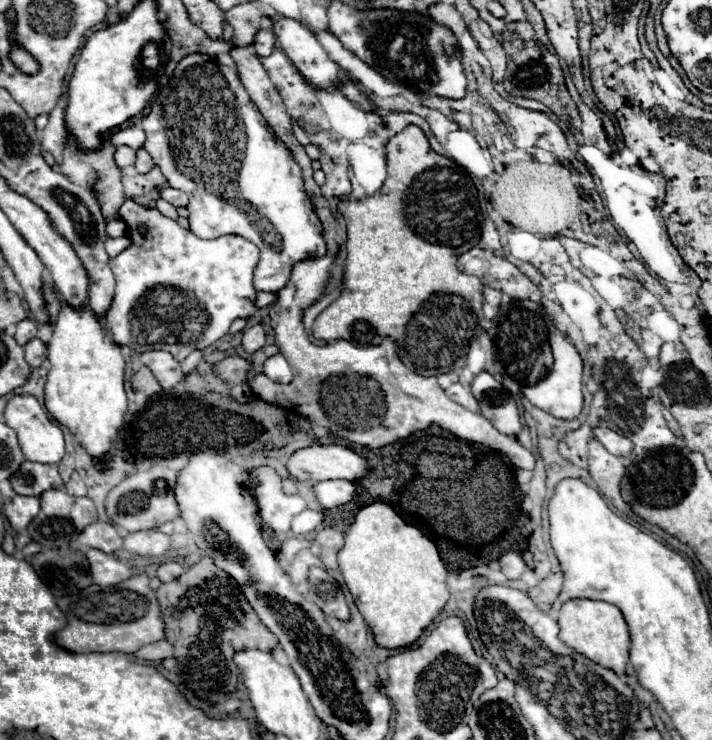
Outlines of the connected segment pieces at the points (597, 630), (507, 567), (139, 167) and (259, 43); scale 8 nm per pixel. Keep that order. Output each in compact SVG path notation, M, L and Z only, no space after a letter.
M568 600L558 614L560 624L560 640L580 652L582 656L590 658L592 662L612 668L618 676L626 672L628 666L628 650L630 650L630 636L628 626L622 612L608 602L602 600Z
M514 550L502 554L502 556L498 558L498 564L500 564L500 568L502 568L502 572L506 574L508 580L520 578L520 574L526 570L526 564L524 564L522 556L520 556L518 552L514 552Z
M144 148L138 150L138 158L136 158L134 168L136 168L138 174L146 174L146 172L150 172L154 168L154 160L152 160L152 156Z
M260 30L260 32L256 34L252 46L254 46L254 50L256 50L258 56L268 56L268 54L276 48L276 38L274 38L272 32L264 32L264 30Z

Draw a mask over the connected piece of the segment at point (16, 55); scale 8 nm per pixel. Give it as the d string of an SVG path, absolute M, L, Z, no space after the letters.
M16 46L16 48L10 52L10 60L12 60L12 64L14 64L18 70L22 70L24 74L36 74L36 72L38 72L36 60L34 60L24 48L20 48L20 46Z

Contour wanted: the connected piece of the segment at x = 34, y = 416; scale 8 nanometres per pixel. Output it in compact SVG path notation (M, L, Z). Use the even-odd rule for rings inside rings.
M22 394L22 396L12 396L6 404L4 410L4 422L14 428L18 434L20 448L30 462L42 462L42 464L58 464L64 456L64 434L56 420L48 414L48 410L36 400L36 396Z

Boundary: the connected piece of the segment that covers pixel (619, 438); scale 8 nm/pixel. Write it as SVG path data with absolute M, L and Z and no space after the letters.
M598 426L598 428L594 428L592 432L594 432L594 438L596 438L610 454L614 454L614 456L630 456L630 452L632 452L632 442L630 442L626 436L618 434L618 432L610 430L610 428L604 428L604 426Z

